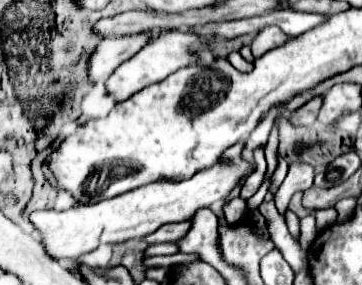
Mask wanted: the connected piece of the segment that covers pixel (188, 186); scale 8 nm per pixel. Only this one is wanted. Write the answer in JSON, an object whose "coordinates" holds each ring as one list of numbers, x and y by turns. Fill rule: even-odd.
{"coordinates":[[241,162,241,166,215,164,211,168,199,170,189,180,147,184,127,194,97,204,77,204,71,210,63,210,63,212,39,210,39,212,31,212,29,220,39,230,47,256,59,262,71,262,95,250,99,244,139,240,163,224,189,220,197,208,223,202,229,196,229,192,241,182,241,178,249,176,251,172,253,172,253,164,249,162]]}

